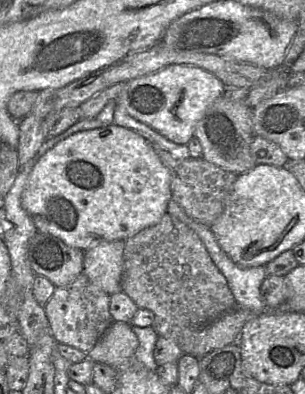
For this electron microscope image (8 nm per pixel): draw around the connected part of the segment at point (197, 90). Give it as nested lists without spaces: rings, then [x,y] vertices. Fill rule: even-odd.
[[[172,64],[154,73],[117,85],[121,85],[115,101],[118,108],[123,108],[130,116],[177,144],[187,144],[194,137],[196,125],[206,109],[228,91],[224,83],[212,73],[199,67],[182,64]]]

